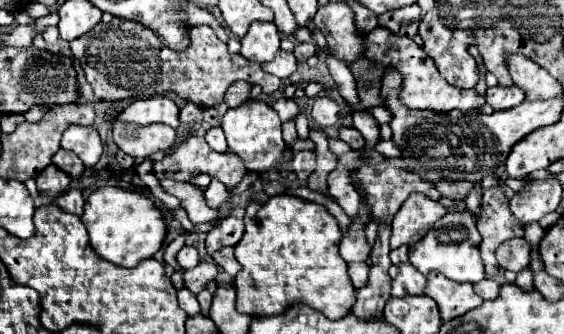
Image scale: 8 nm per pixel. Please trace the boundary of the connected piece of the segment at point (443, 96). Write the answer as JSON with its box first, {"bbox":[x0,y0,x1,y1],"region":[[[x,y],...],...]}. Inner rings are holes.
{"bbox":[365,28,487,112],"region":[[[375,28],[373,32],[369,32],[365,36],[365,42],[367,42],[367,56],[369,58],[373,58],[375,62],[381,62],[381,64],[393,64],[393,66],[397,66],[401,70],[401,74],[403,74],[401,100],[403,100],[405,106],[417,108],[417,110],[435,110],[435,112],[449,112],[453,108],[457,108],[461,112],[469,112],[469,110],[475,110],[475,108],[479,108],[479,106],[485,104],[485,90],[487,90],[485,64],[483,64],[483,58],[479,54],[477,46],[469,46],[468,51],[477,63],[480,73],[479,81],[475,88],[461,90],[457,86],[451,86],[449,82],[441,80],[441,76],[439,76],[433,60],[411,38],[401,38],[401,36],[393,34],[391,30]]]}

